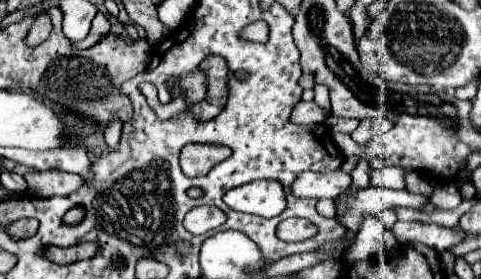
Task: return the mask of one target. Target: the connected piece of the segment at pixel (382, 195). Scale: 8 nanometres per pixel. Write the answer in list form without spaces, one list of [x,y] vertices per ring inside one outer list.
[[[368,187],[362,191],[356,191],[354,195],[338,197],[336,207],[342,211],[342,223],[344,227],[358,231],[362,217],[368,213],[380,213],[386,209],[396,207],[412,207],[412,209],[424,209],[430,205],[430,199],[424,195],[410,193],[408,189],[394,191],[394,189],[380,189],[380,187]]]

